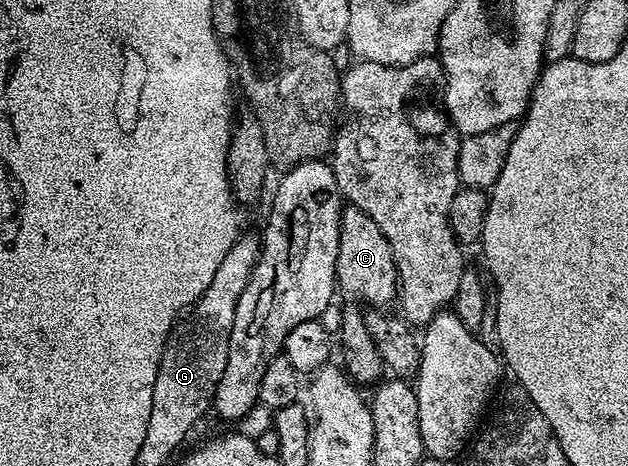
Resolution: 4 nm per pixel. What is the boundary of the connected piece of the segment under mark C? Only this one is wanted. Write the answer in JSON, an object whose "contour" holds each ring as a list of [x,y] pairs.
{"contour":[[[345,205],[340,220],[340,243],[338,244],[336,284],[339,297],[345,298],[342,314],[342,324],[338,339],[344,345],[343,369],[353,383],[375,383],[381,377],[382,361],[379,350],[364,323],[365,311],[360,311],[360,302],[365,302],[368,308],[380,308],[383,302],[397,297],[398,283],[396,280],[396,265],[390,244],[386,236],[382,236],[382,228],[366,216],[357,206]]]}

